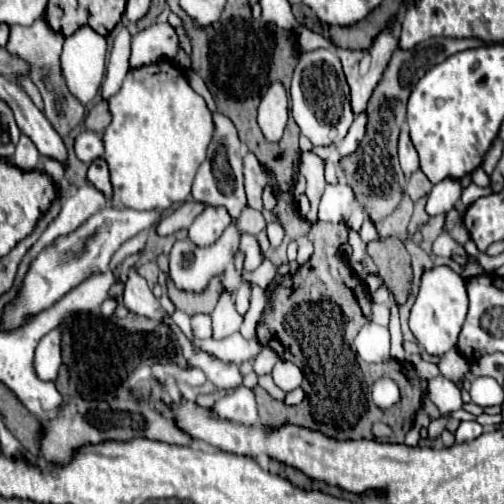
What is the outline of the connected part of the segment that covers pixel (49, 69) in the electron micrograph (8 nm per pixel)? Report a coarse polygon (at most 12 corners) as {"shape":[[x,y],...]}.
{"shape":[[44,19],[10,27],[6,49],[32,65],[46,117],[64,137],[86,109],[60,77],[64,37]]}

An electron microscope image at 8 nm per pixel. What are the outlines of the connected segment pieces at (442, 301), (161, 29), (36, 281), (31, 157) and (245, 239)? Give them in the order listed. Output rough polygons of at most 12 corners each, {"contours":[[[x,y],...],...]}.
{"contours":[[[450,267],[422,275],[410,329],[428,355],[456,347],[464,279]],[[168,23],[132,35],[130,67],[170,61],[178,37]],[[108,205],[24,279],[24,313],[48,309],[158,211]],[[20,137],[12,163],[22,171],[40,165],[36,147]],[[240,235],[246,271],[264,261],[256,235]]]}

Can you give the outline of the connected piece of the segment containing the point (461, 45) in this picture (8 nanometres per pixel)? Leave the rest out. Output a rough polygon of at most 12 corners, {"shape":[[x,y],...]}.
{"shape":[[434,37],[394,49],[368,99],[342,179],[378,223],[406,179],[398,135],[412,87],[454,53],[492,45]]}

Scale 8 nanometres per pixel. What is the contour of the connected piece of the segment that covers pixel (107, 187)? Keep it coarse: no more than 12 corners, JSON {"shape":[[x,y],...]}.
{"shape":[[94,161],[88,169],[90,183],[112,197],[108,165]]}

